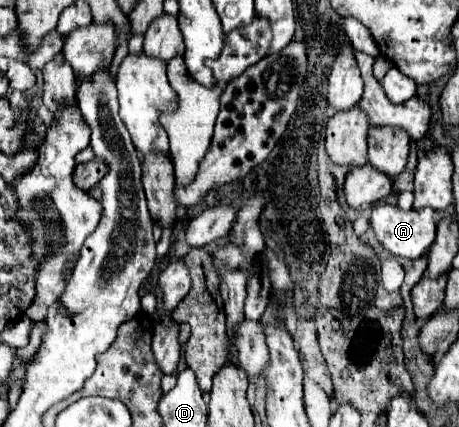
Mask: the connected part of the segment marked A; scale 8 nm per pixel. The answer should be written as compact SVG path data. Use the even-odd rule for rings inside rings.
M380 202L372 210L372 228L382 242L382 246L400 258L420 258L424 252L430 250L436 238L436 220L434 210L400 210L398 206Z

